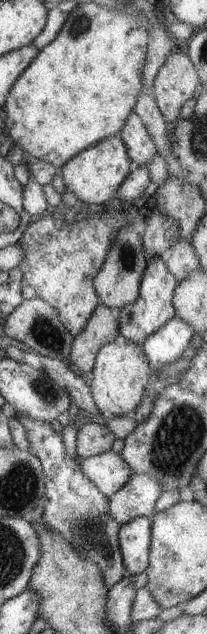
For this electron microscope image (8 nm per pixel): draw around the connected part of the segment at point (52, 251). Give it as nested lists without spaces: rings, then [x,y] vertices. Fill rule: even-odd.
[[[49,211],[27,226],[20,239],[24,248],[22,262],[18,265],[23,274],[22,282],[32,286],[38,298],[52,304],[52,308],[58,312],[60,322],[73,337],[82,332],[90,315],[100,304],[93,280],[106,260],[112,236],[116,236],[123,225],[121,221],[102,217],[72,224]]]

